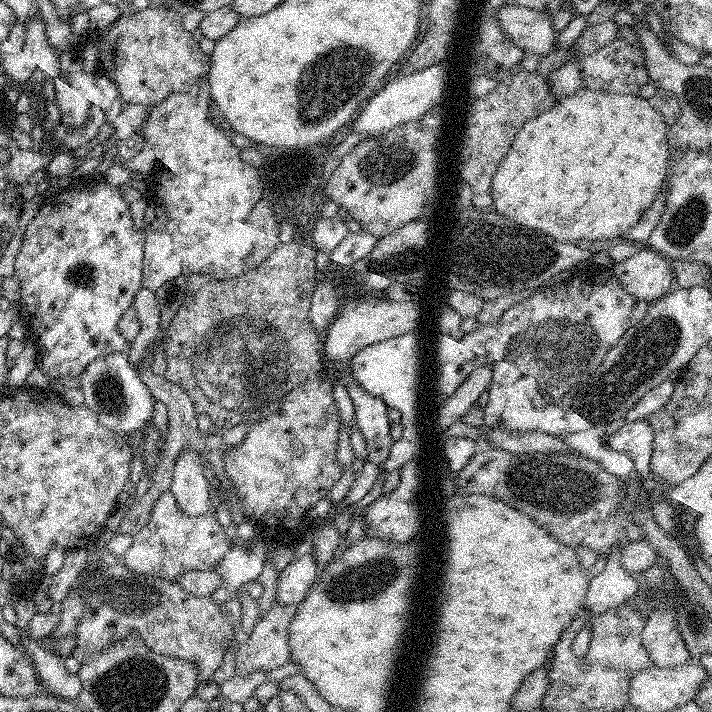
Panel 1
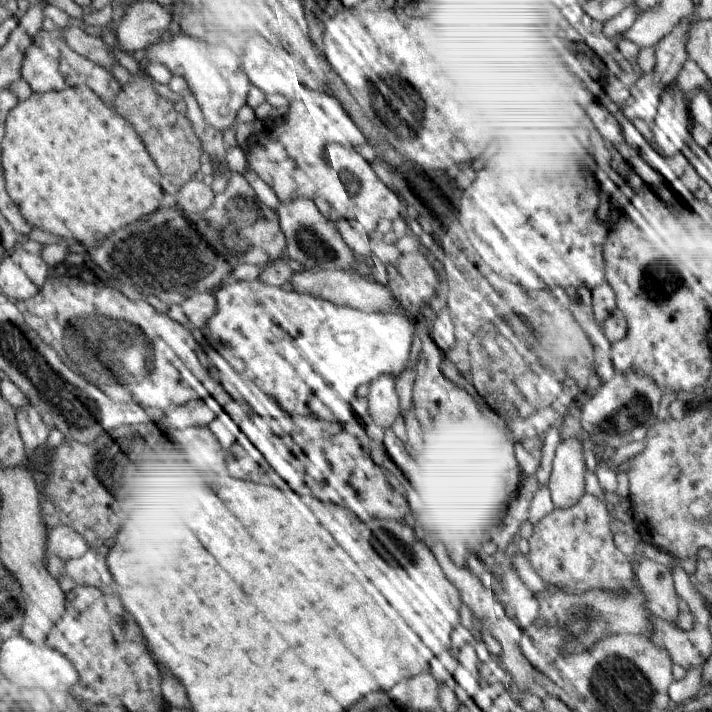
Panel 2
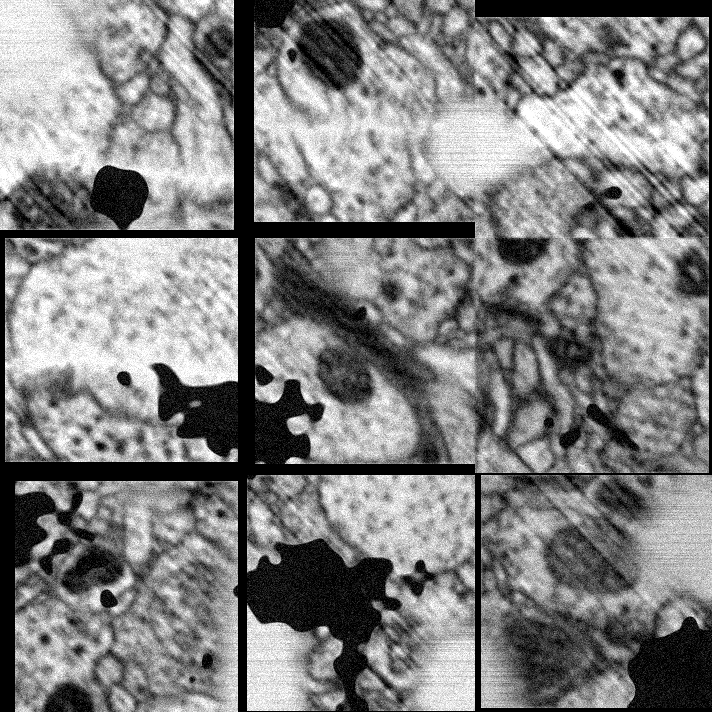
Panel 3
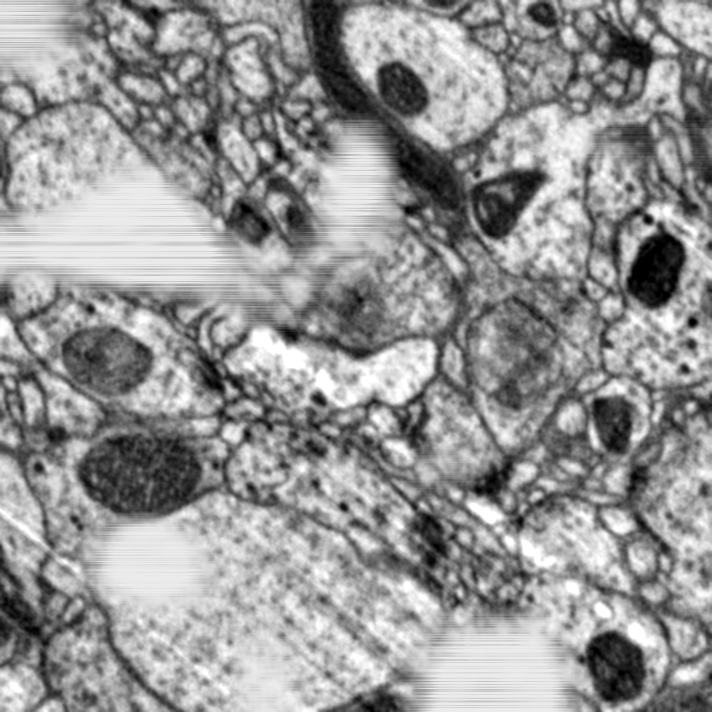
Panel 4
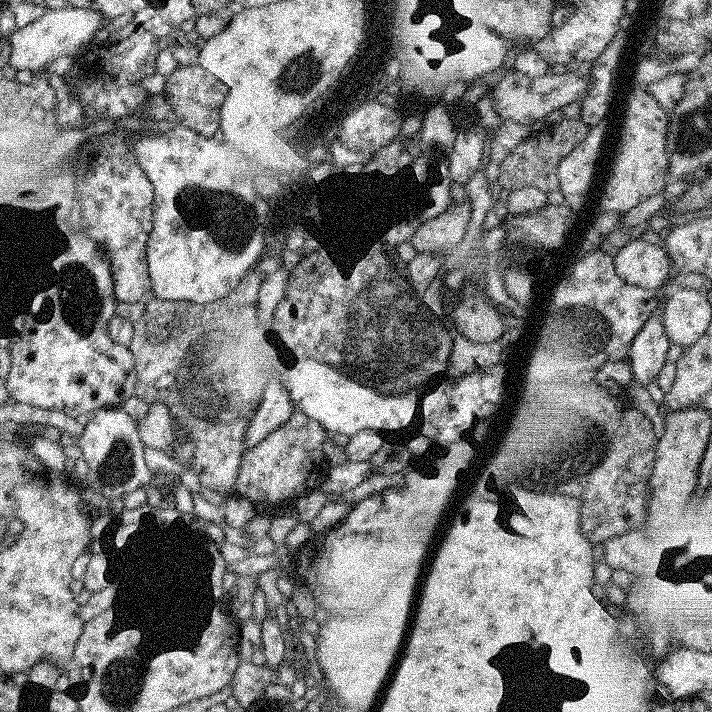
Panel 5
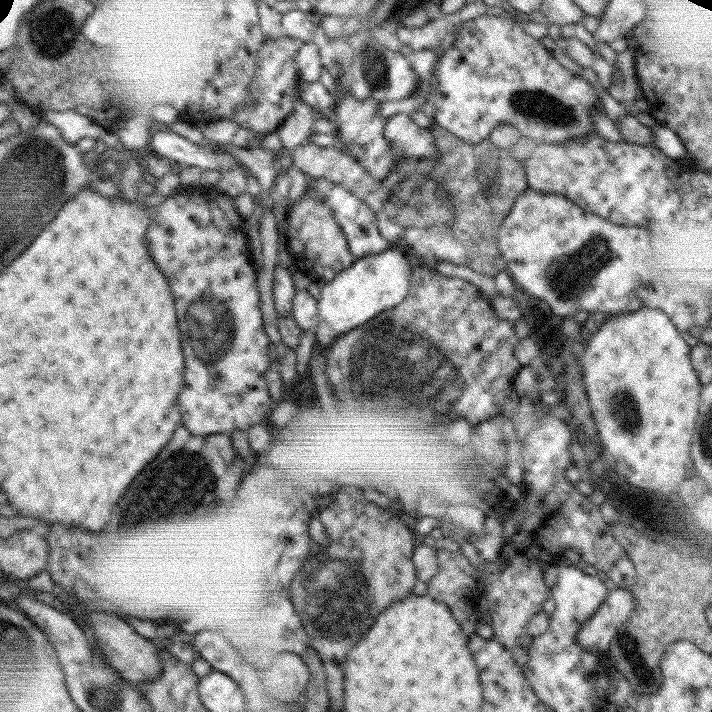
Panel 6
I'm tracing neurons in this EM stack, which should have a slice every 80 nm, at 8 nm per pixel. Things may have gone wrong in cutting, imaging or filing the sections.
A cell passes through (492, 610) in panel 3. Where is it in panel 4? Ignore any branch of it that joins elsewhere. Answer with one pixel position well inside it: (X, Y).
(225, 333)

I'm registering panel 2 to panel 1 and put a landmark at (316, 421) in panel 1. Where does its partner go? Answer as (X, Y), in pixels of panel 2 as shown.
(436, 392)

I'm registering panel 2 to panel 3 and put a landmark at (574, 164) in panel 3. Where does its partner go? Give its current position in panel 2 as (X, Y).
(356, 312)

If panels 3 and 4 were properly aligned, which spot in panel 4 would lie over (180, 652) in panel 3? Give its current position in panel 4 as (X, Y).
(537, 320)

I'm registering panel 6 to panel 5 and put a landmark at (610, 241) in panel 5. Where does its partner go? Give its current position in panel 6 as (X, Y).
(318, 660)

